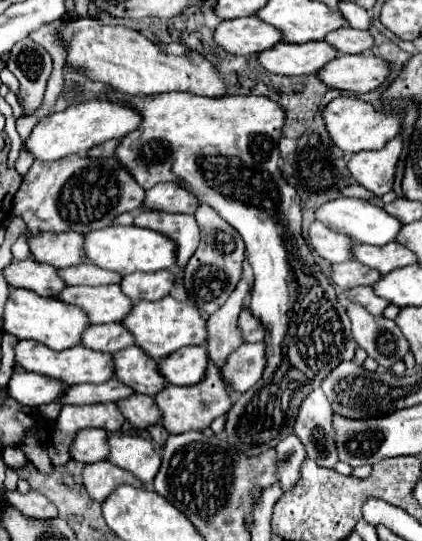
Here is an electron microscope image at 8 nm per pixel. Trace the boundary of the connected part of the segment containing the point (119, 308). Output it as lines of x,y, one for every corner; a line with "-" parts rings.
120,285
64,287
64,291
54,295
54,299
80,307
86,313
90,325
124,319
132,307
132,301
122,293

